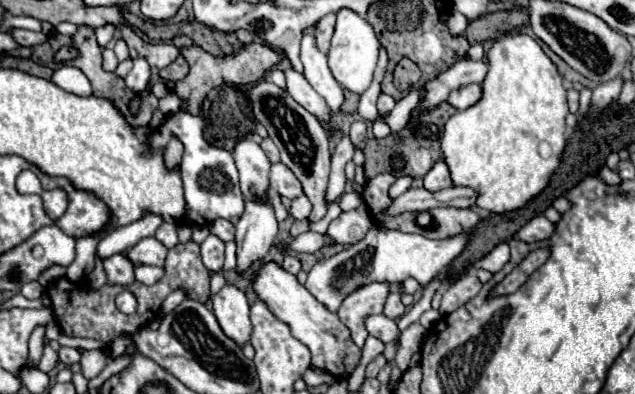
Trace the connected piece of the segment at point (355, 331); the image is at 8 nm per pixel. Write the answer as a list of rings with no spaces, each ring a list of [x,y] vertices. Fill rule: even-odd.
[[[368,283],[368,287],[358,287],[340,305],[338,317],[350,329],[352,341],[362,349],[369,336],[364,329],[364,319],[372,313],[382,313],[386,297],[390,293],[388,283]]]

